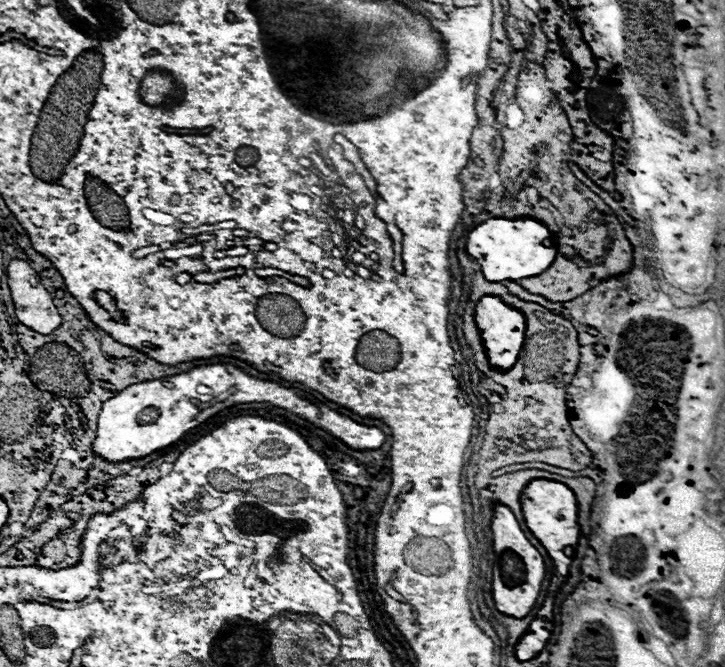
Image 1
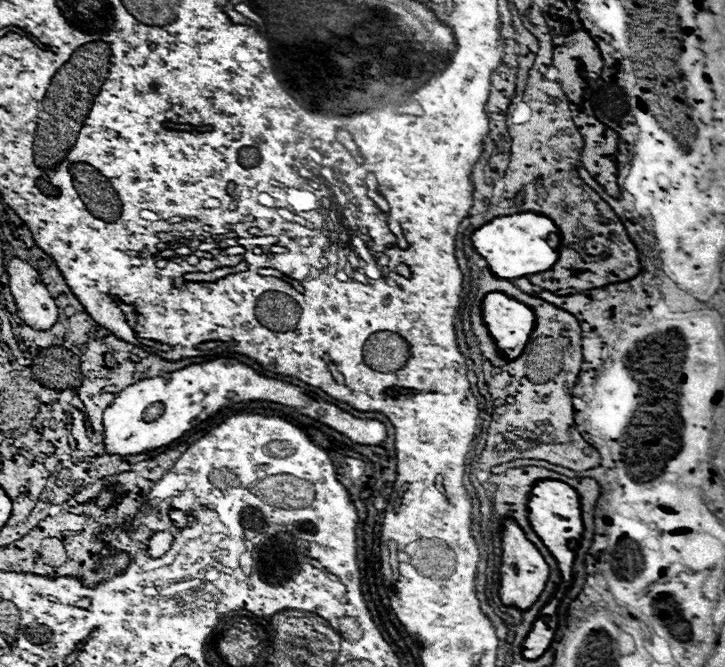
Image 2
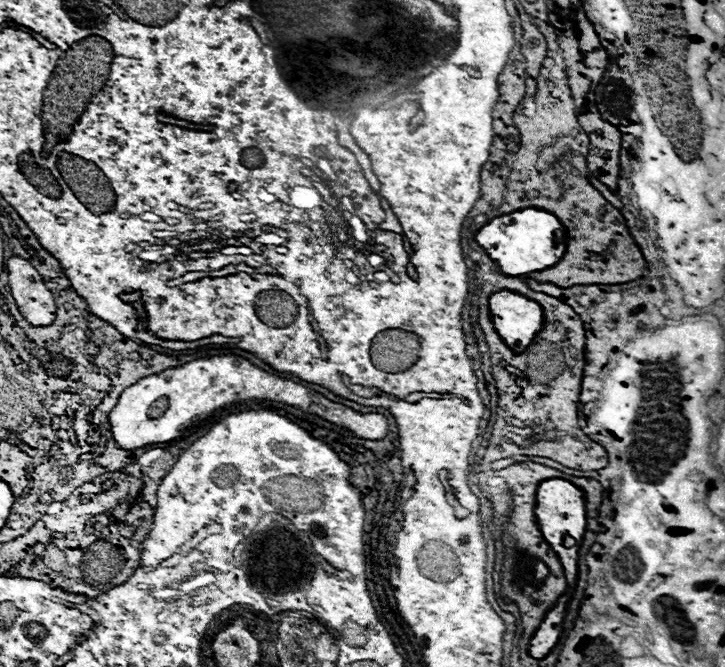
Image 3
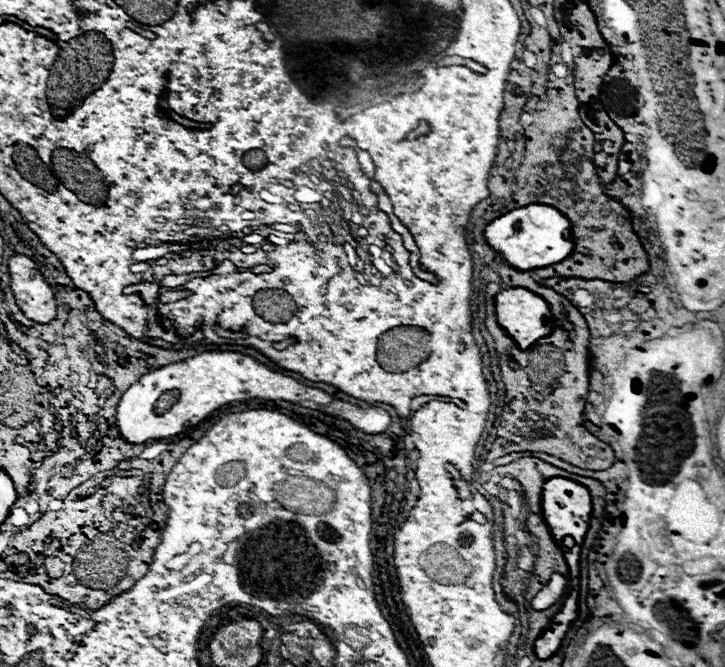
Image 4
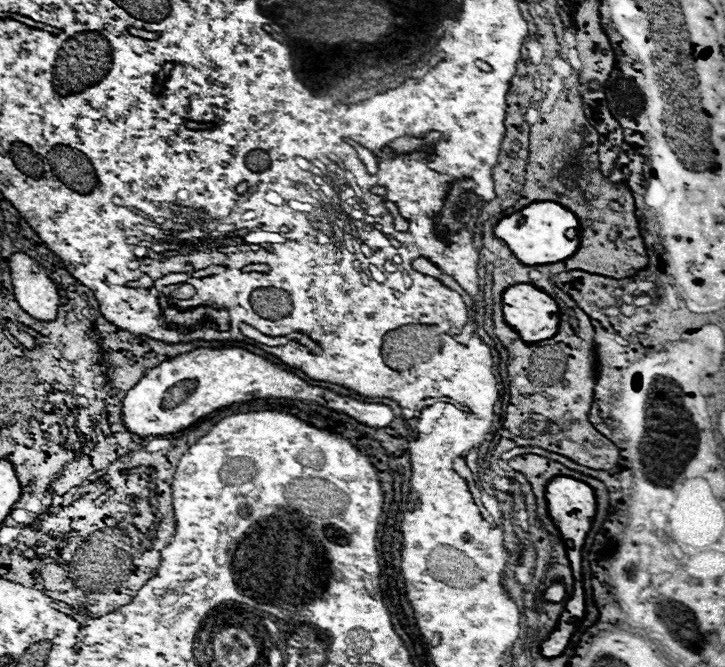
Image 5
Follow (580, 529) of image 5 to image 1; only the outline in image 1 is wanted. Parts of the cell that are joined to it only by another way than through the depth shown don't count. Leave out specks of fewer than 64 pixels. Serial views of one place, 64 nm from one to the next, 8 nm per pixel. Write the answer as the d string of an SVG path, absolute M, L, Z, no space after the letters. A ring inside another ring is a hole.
M532 480L520 494L520 504L522 504L522 514L526 520L528 530L538 538L538 542L546 548L548 556L554 562L556 568L556 578L566 578L568 576L568 566L570 566L570 558L564 556L564 548L566 546L576 546L578 538L580 538L580 526L578 526L578 502L574 492L562 484L562 482L554 482L554 480Z

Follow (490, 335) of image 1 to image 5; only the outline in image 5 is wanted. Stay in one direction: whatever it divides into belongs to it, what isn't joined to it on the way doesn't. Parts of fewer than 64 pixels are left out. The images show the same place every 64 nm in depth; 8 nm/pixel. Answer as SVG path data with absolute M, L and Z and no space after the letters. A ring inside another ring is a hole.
M516 284L502 294L506 324L526 344L552 338L558 332L558 306L532 284Z

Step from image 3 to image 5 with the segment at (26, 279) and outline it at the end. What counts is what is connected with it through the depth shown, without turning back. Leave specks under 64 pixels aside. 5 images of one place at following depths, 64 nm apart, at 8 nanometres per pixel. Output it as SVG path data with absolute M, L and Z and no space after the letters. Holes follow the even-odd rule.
M24 252L12 254L8 266L18 306L36 320L54 320L58 314L60 298L46 270Z

